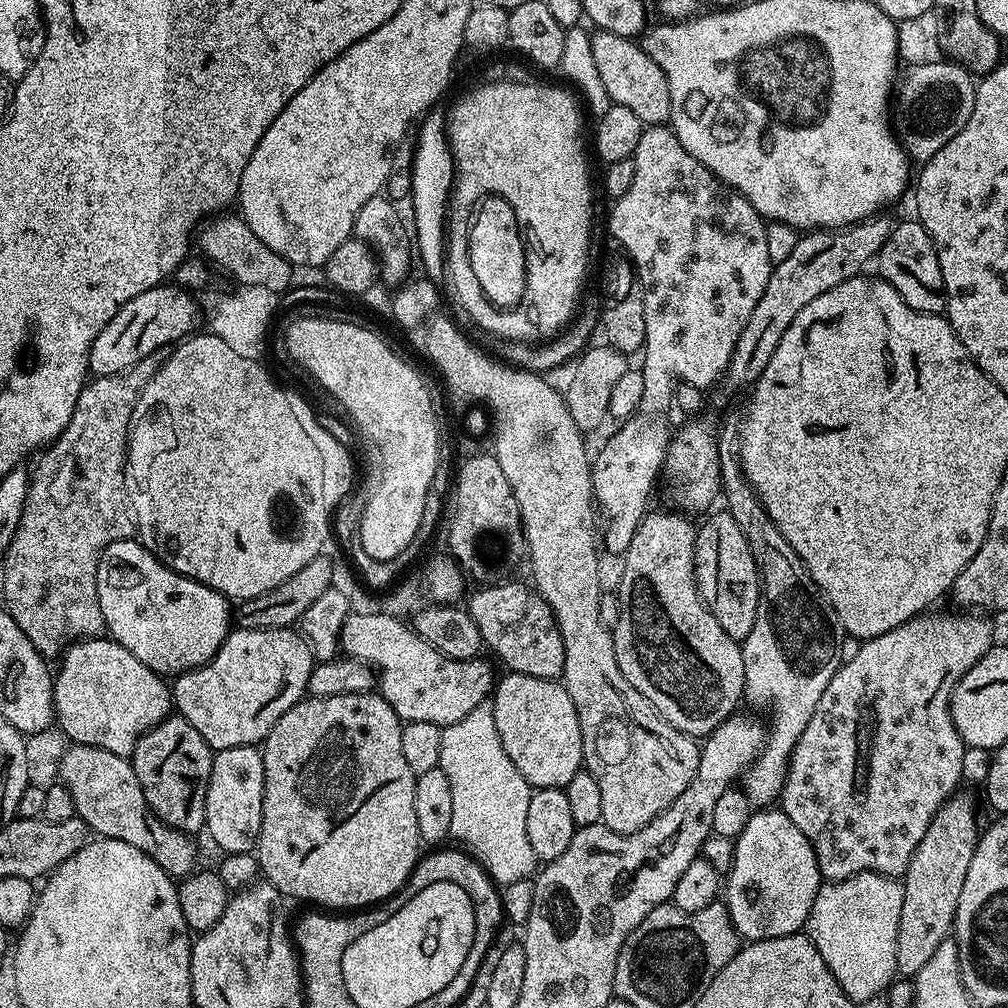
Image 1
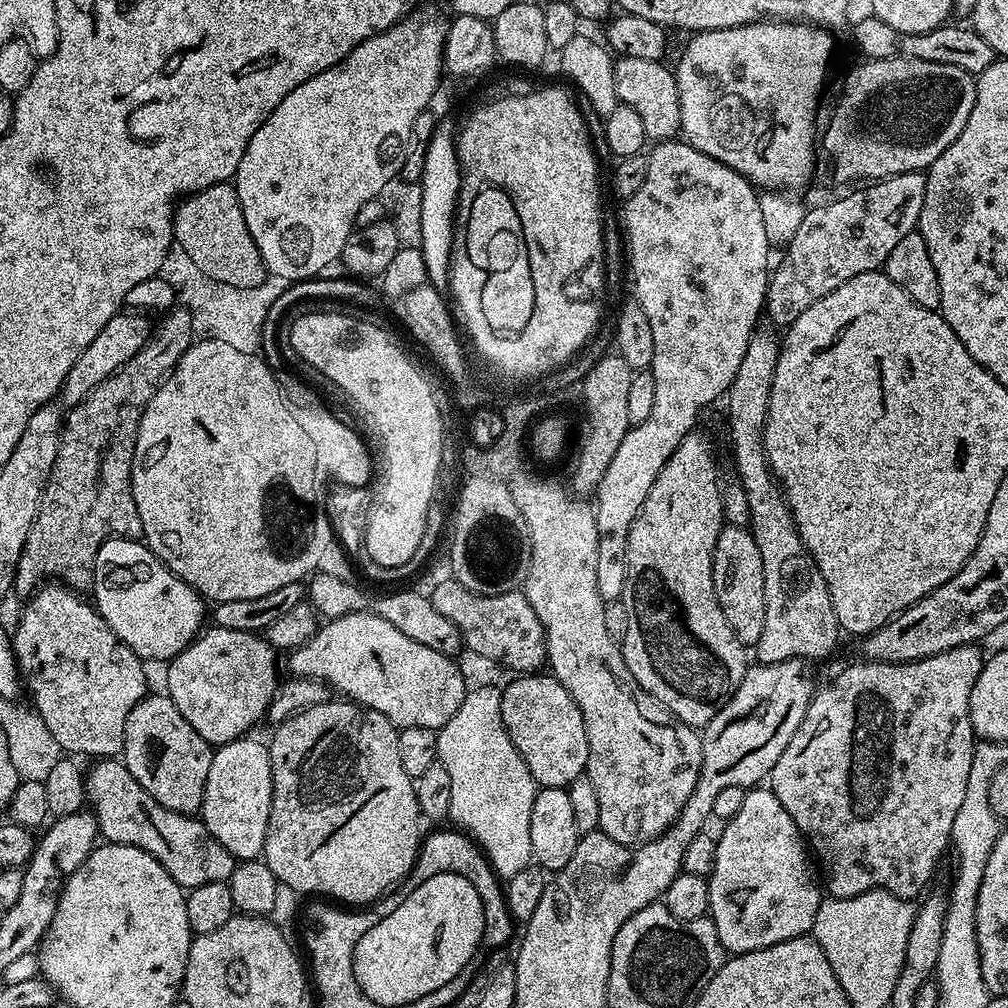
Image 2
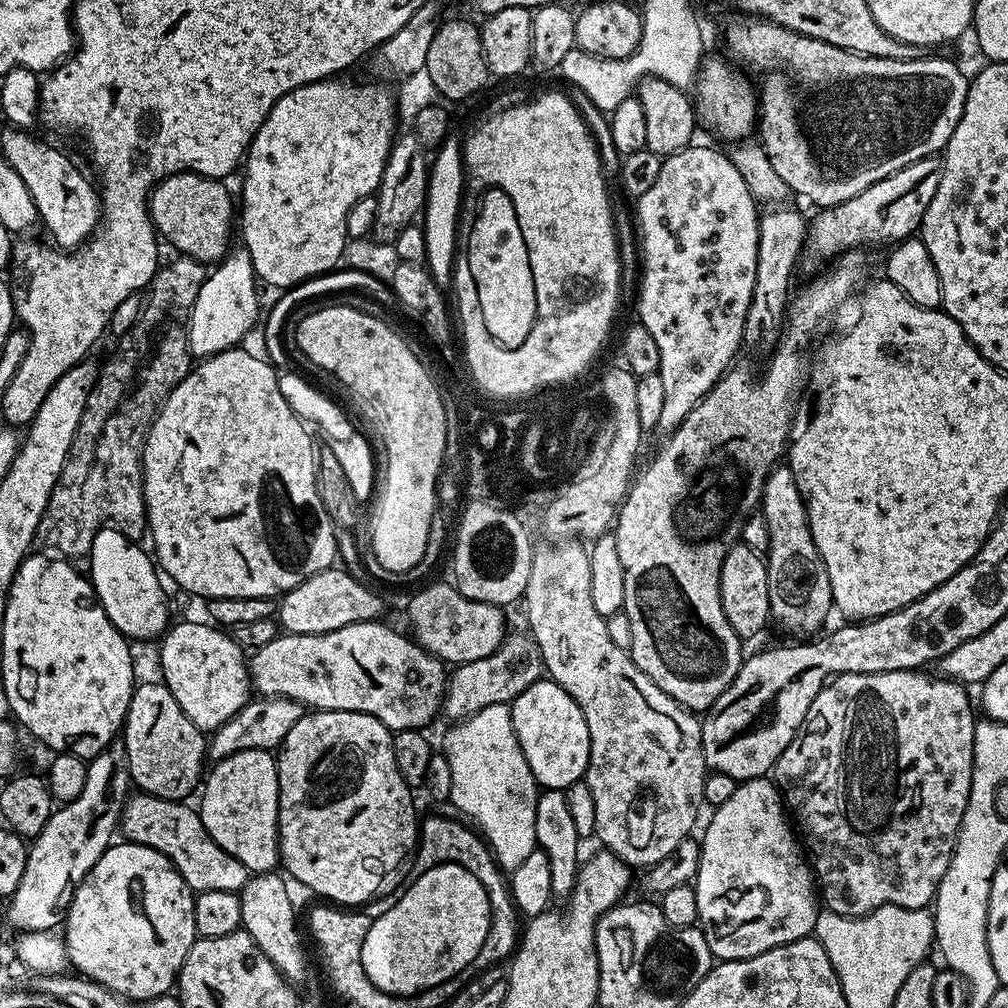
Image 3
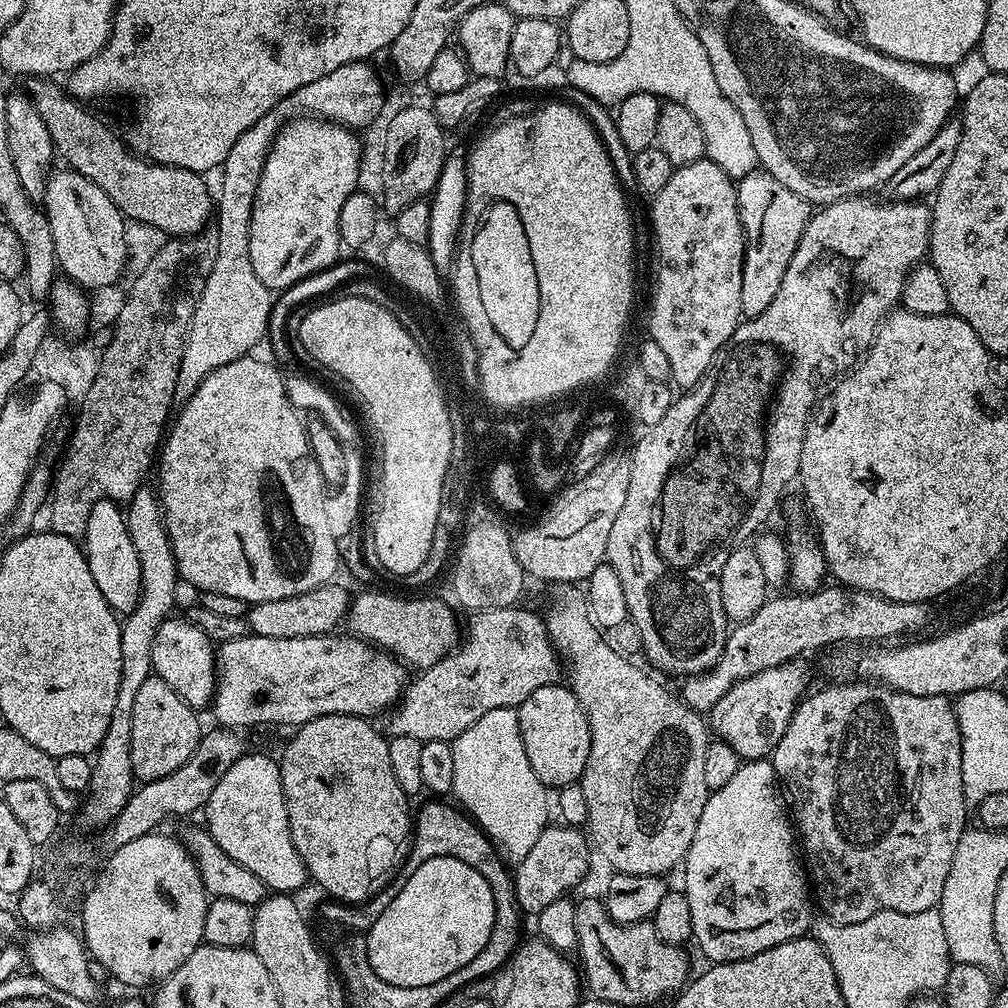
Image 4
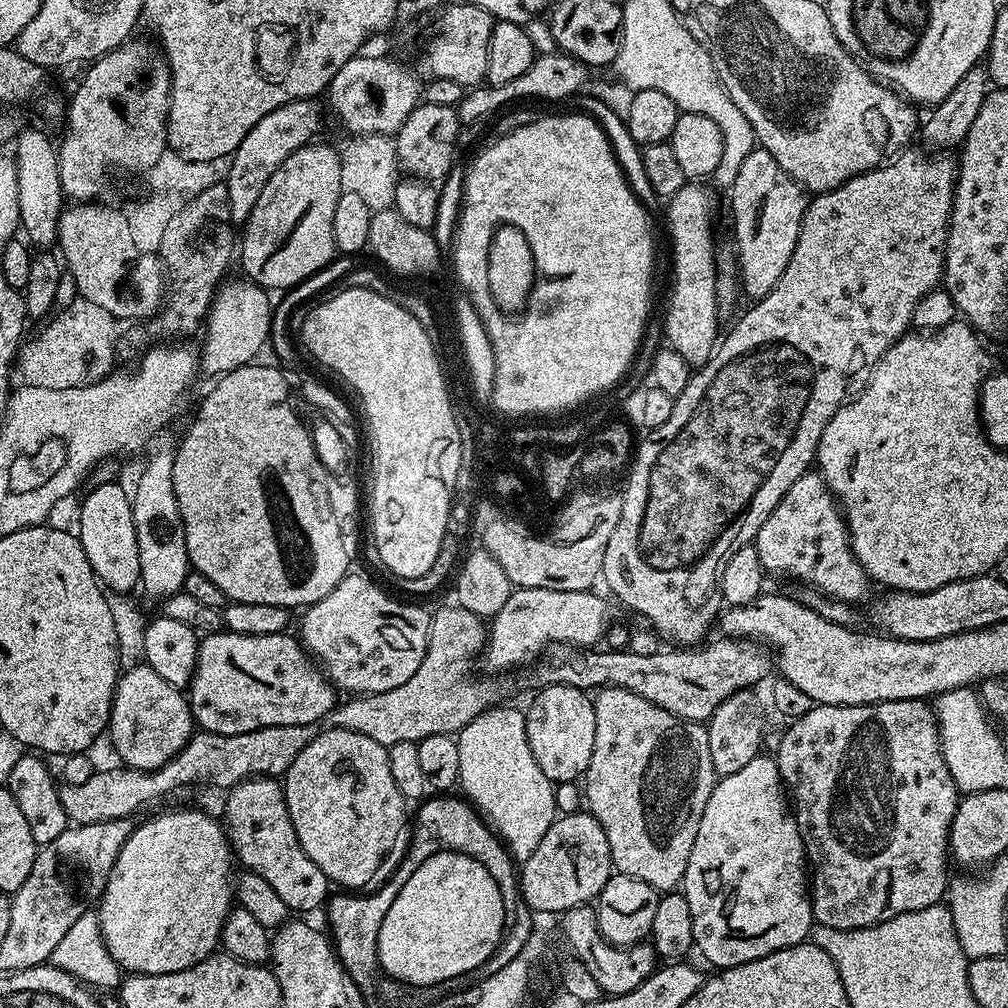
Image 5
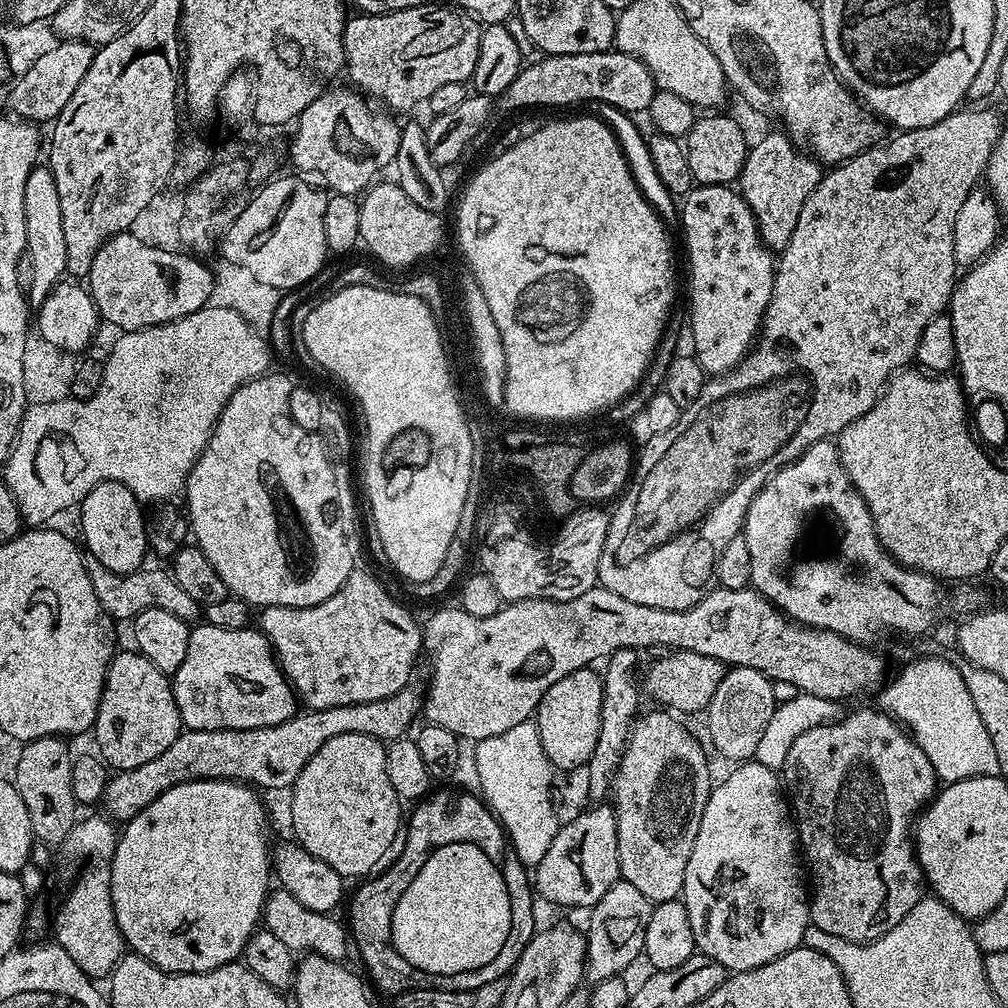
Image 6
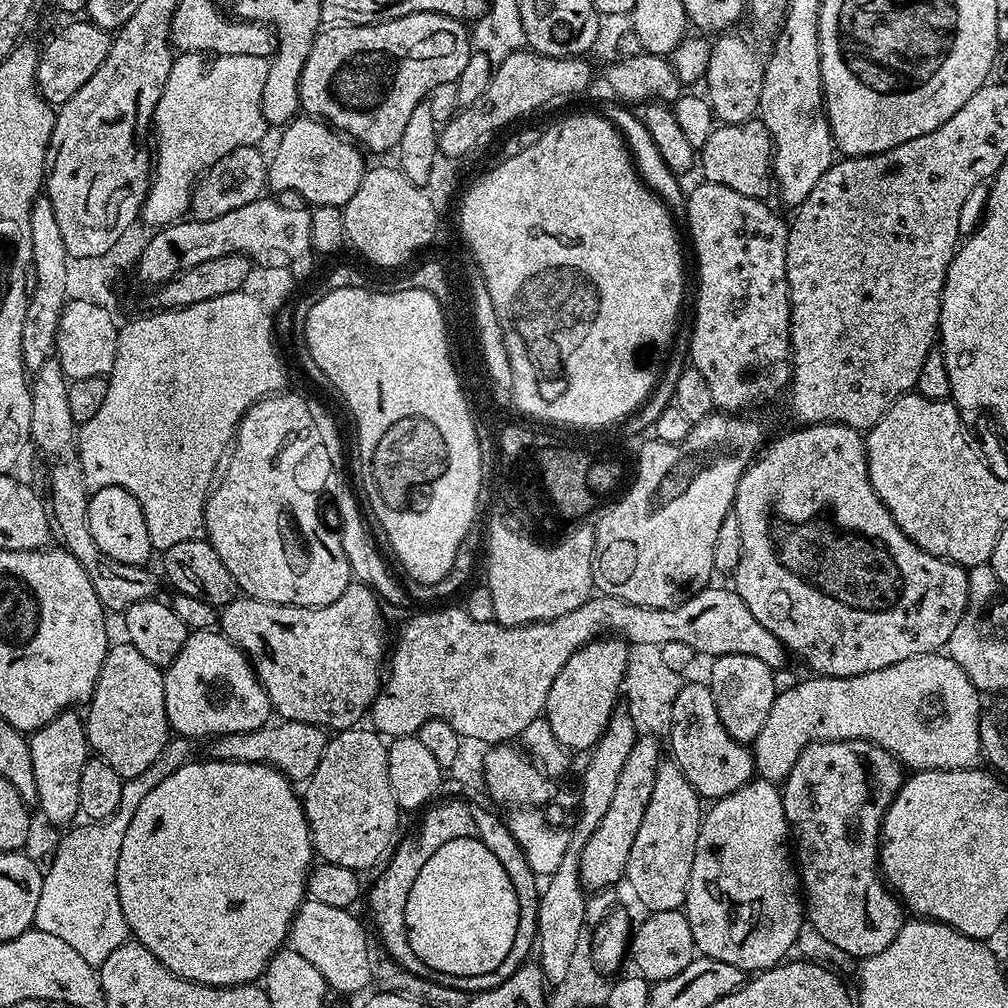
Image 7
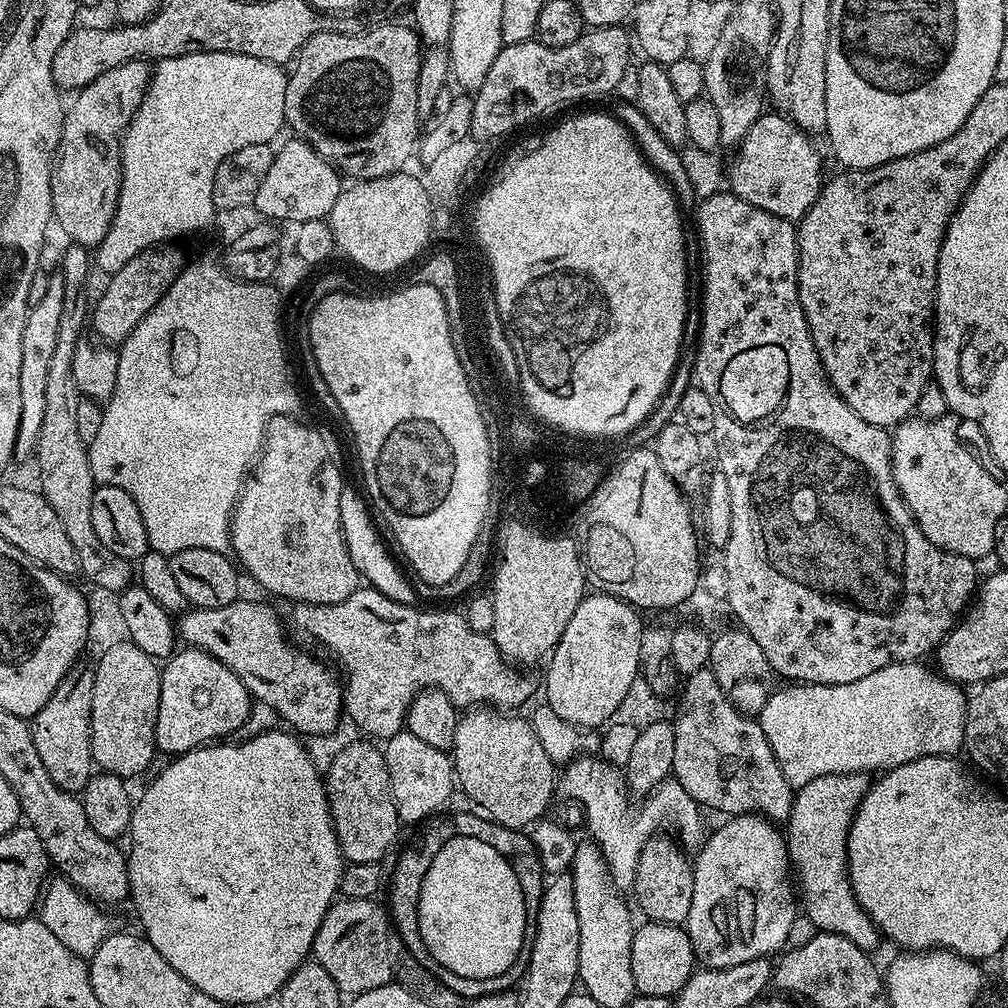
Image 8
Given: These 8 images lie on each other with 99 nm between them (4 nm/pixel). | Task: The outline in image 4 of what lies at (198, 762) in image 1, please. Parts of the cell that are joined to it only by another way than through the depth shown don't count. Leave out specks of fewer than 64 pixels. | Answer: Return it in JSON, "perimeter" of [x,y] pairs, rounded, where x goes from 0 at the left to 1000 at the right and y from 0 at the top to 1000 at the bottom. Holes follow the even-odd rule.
{"perimeter":[[[148,673],[141,677],[137,692],[133,692],[133,720],[131,721],[131,768],[136,775],[146,776],[173,768],[181,756],[192,748],[200,729],[200,721],[194,715],[195,707],[165,677]]]}

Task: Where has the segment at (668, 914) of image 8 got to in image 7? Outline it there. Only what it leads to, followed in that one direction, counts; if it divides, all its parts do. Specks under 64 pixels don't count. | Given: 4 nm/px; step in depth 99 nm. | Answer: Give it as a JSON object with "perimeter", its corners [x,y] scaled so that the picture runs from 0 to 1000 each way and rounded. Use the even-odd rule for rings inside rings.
{"perimeter":[[[670,756],[656,757],[649,776],[647,795],[641,800],[641,808],[637,808],[637,819],[633,819],[629,839],[625,839],[625,855],[621,866],[621,877],[627,880],[628,887],[640,897],[643,905],[679,900],[679,892],[685,879],[685,863],[688,863],[688,843],[694,826],[696,813],[694,798],[696,799],[696,791],[679,771],[674,760]]]}

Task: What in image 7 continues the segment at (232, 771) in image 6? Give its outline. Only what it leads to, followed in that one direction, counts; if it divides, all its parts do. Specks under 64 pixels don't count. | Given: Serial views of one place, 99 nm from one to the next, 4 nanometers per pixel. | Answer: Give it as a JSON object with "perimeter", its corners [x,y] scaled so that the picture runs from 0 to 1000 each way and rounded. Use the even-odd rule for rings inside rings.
{"perimeter":[[[278,714],[267,716],[260,722],[253,722],[250,726],[233,726],[213,731],[209,735],[208,750],[211,754],[224,756],[266,758],[291,776],[304,776],[312,768],[326,733],[326,727],[322,723],[312,720],[308,716]]]}

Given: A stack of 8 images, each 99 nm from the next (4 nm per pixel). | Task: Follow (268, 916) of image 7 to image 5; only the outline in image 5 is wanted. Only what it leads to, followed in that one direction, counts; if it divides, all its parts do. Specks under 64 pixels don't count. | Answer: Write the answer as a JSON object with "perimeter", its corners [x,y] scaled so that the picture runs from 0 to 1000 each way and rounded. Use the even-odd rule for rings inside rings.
{"perimeter":[[[194,802],[163,806],[145,814],[140,821],[139,818],[132,820],[98,890],[100,929],[113,954],[124,965],[152,968],[185,962],[211,947],[218,937],[220,919],[232,897],[230,857],[232,846],[221,816]]]}

